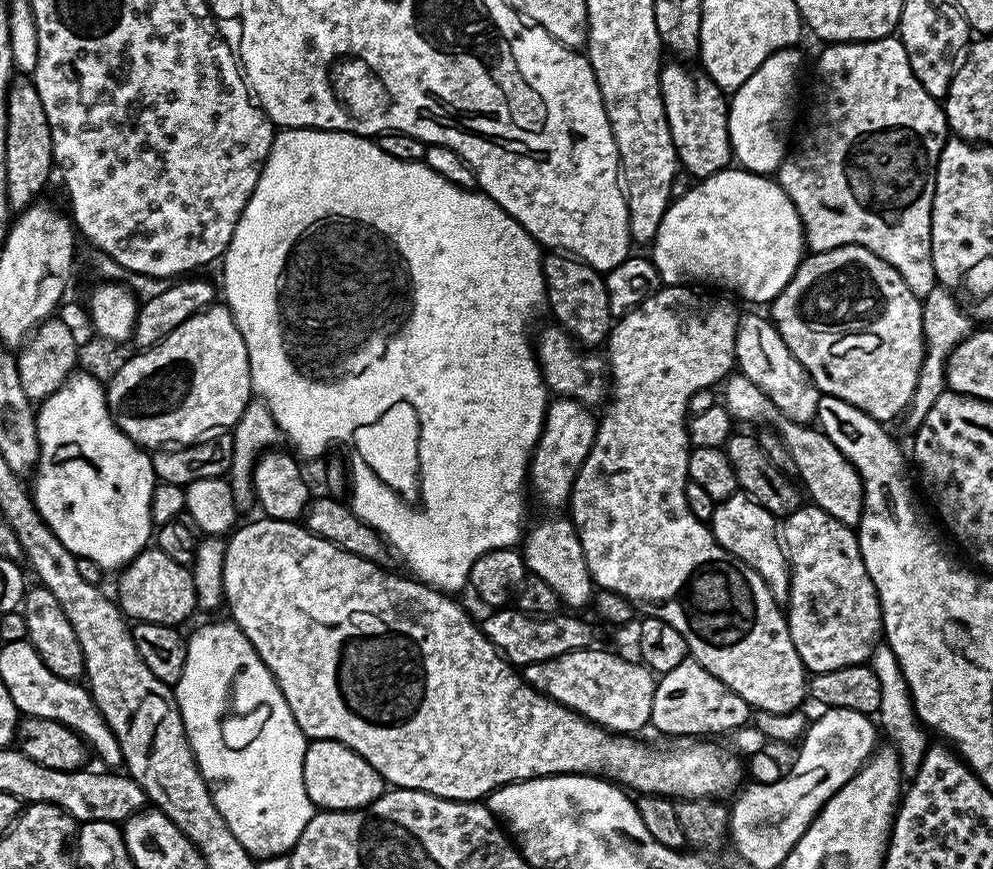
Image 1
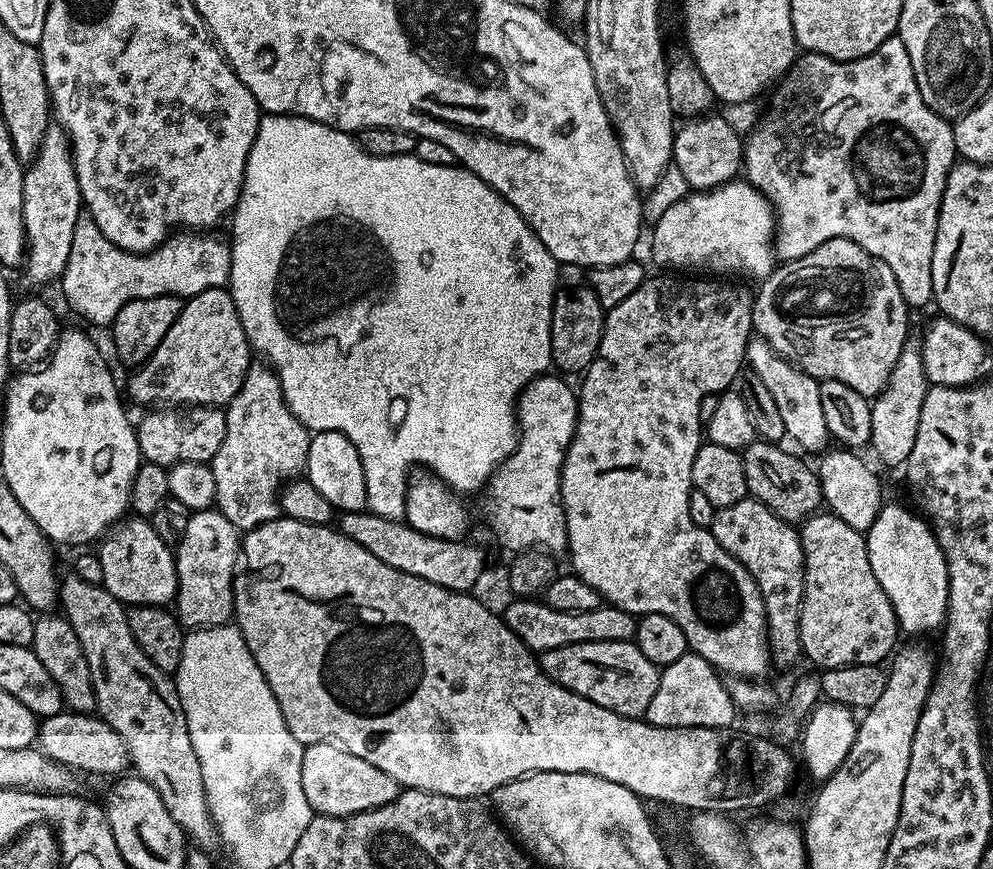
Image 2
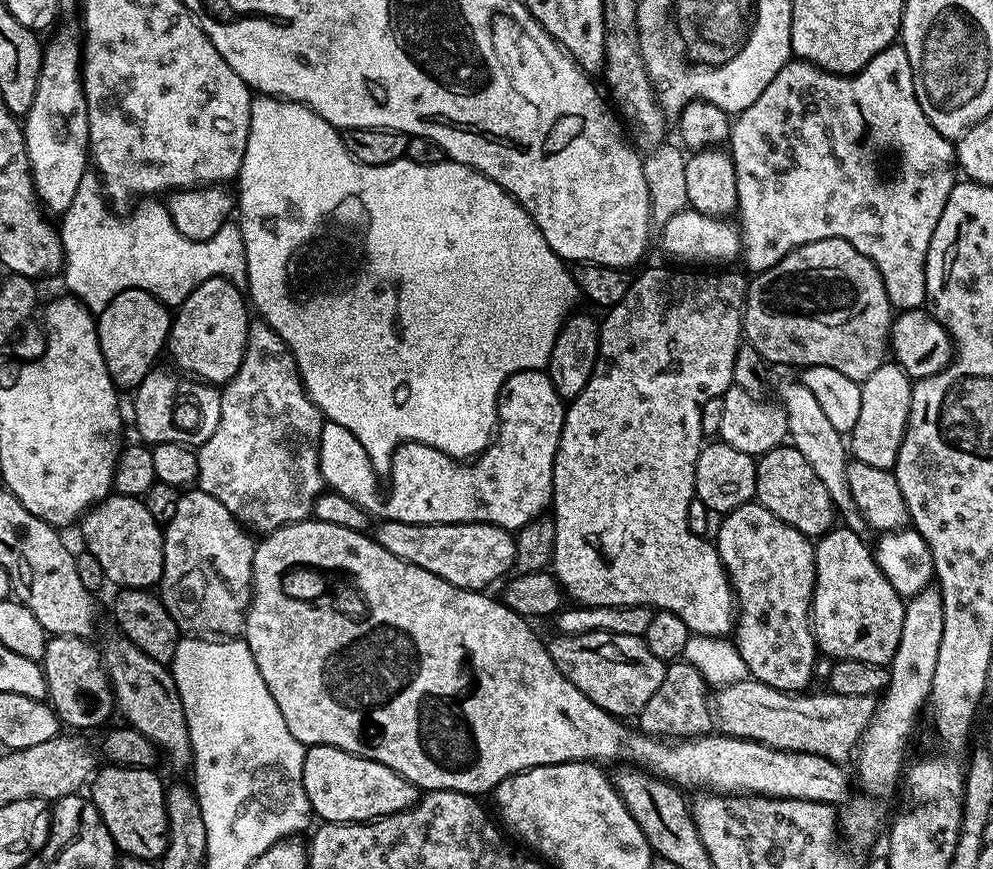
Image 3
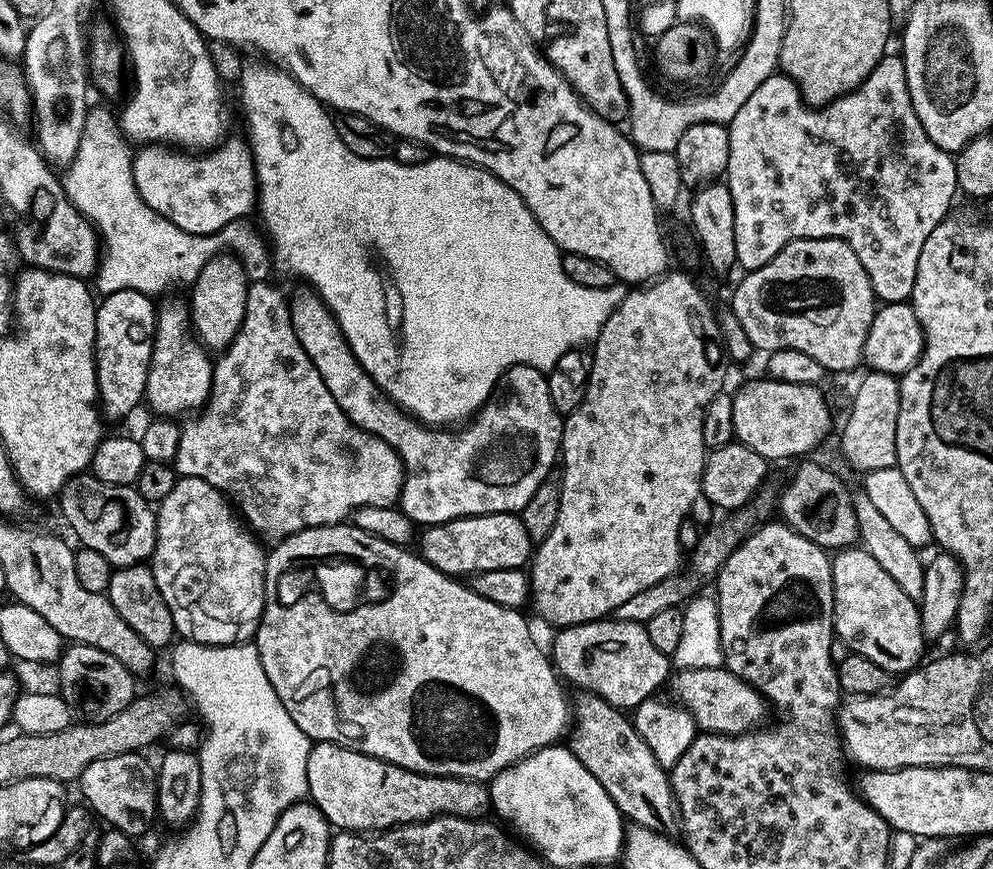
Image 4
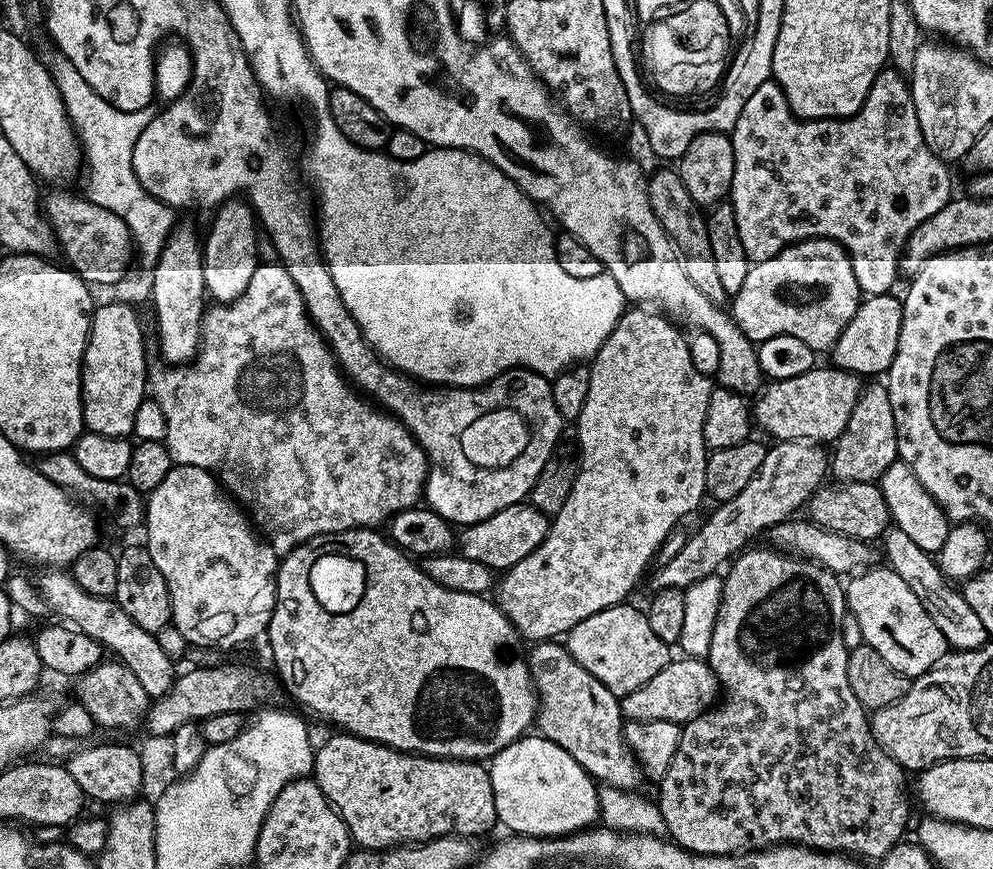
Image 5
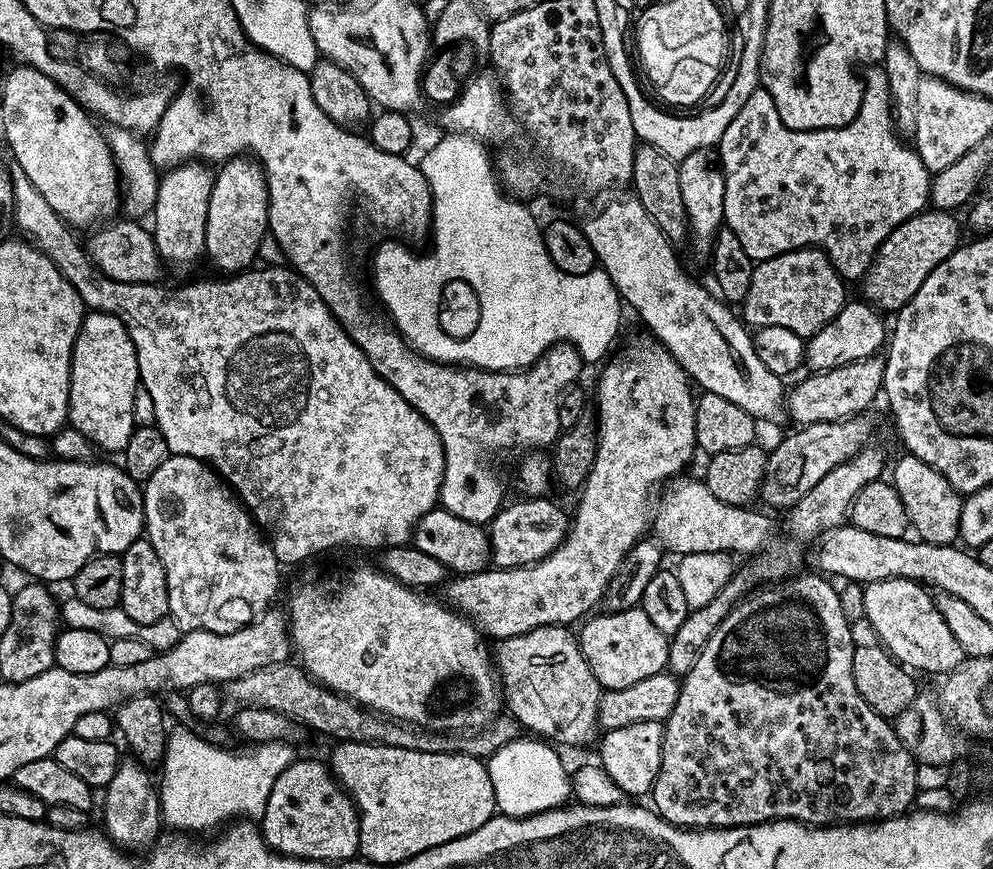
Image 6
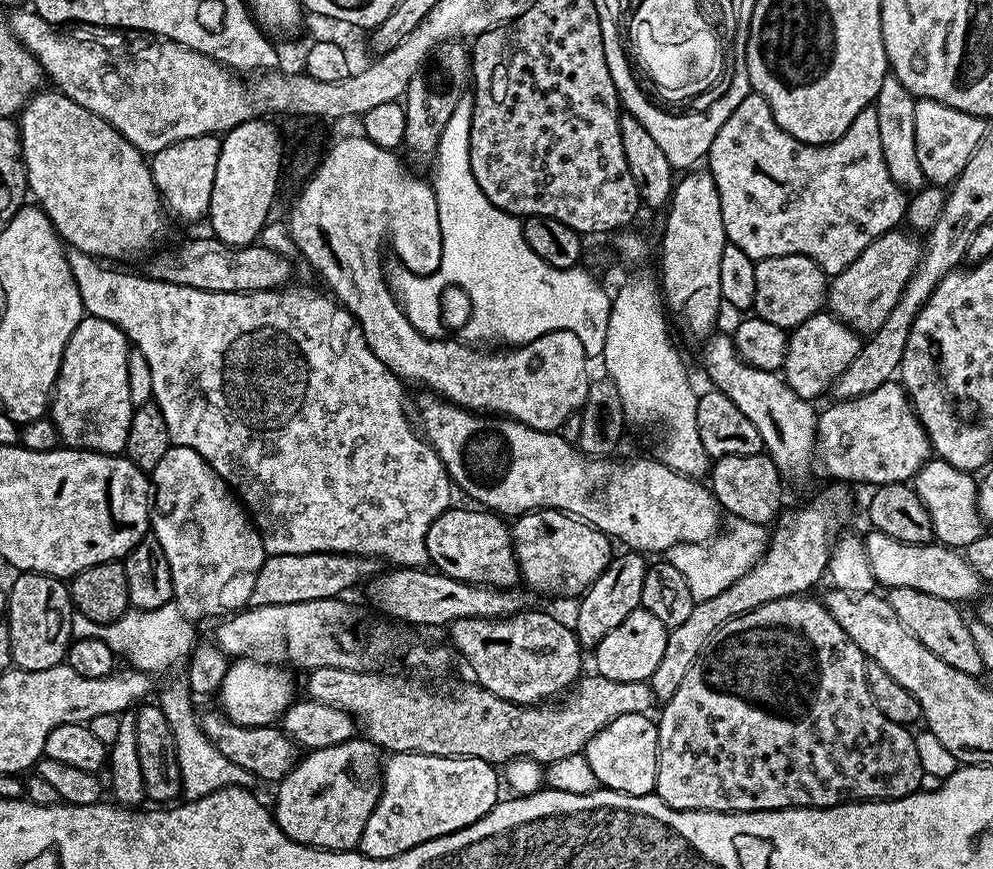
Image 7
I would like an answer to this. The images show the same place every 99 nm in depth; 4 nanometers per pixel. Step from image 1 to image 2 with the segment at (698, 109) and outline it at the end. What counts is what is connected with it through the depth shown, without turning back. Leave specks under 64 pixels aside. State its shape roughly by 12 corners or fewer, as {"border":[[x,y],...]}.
{"border":[[717,114],[675,129],[674,168],[709,192],[741,175],[744,140]]}

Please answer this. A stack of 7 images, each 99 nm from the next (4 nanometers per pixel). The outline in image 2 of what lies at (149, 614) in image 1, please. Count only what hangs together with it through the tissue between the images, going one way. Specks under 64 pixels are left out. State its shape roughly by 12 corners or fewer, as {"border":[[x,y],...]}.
{"border":[[128,518],[99,541],[104,587],[125,606],[176,599],[173,549]]}

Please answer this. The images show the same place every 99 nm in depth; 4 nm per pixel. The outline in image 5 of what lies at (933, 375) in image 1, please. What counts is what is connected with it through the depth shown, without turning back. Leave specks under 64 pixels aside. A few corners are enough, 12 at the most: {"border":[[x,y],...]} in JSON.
{"border":[[863,385],[831,475],[871,484],[898,459],[890,394]]}

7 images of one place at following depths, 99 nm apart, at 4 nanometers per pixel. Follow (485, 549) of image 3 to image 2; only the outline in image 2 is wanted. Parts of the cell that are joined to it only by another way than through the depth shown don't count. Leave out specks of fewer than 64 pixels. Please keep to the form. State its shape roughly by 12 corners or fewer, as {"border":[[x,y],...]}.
{"border":[[367,510],[338,531],[426,582],[471,593],[483,550]]}

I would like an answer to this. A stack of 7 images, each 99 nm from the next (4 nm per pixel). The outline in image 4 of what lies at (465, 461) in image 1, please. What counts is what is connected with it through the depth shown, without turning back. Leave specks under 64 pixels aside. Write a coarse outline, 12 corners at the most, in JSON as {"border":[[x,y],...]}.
{"border":[[241,70],[258,213],[409,416],[591,345],[526,202]]}

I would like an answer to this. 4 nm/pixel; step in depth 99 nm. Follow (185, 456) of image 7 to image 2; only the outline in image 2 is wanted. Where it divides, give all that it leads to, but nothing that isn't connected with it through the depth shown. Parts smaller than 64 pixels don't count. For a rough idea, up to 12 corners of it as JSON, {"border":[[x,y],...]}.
{"border":[[192,512],[175,545],[185,629],[233,619],[242,532]]}

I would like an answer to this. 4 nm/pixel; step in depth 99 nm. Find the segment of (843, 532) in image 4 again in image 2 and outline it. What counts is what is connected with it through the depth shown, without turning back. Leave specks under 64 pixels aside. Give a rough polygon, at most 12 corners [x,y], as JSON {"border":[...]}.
{"border":[[784,446],[743,449],[748,496],[803,522],[821,507],[820,478]]}

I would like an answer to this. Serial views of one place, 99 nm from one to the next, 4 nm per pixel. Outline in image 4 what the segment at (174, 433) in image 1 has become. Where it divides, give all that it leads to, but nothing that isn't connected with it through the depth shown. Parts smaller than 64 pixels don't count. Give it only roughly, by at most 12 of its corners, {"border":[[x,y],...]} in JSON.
{"border":[[236,256],[190,285],[196,339],[223,350],[242,326],[249,279]]}

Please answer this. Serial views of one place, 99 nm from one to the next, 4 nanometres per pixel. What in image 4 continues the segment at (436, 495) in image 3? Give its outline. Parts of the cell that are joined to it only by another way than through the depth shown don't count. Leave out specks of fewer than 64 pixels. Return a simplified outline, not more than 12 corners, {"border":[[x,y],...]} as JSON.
{"border":[[311,287],[294,334],[361,432],[404,464],[413,525],[523,513],[564,420],[525,364],[456,430],[373,382]]}

